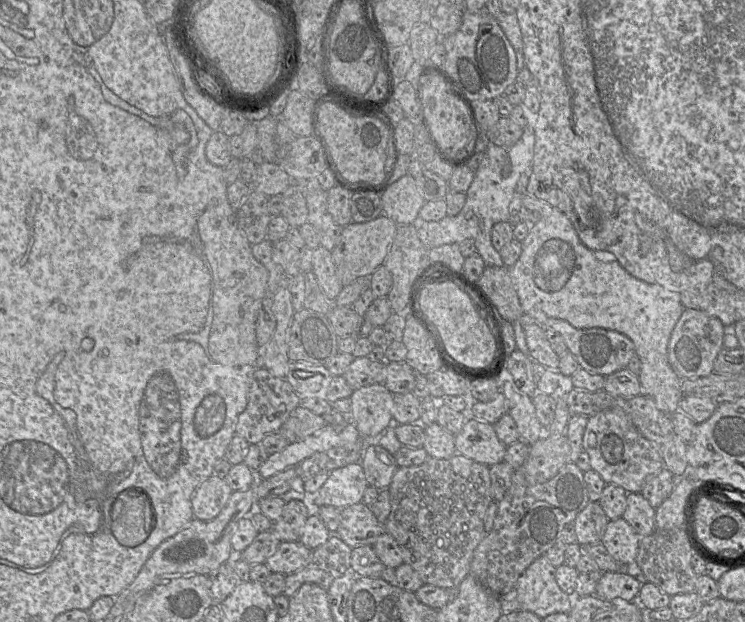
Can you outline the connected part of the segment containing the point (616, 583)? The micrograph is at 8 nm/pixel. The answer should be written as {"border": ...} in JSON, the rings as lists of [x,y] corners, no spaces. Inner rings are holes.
{"border":[[[625,571],[602,572],[594,595],[601,599],[633,601],[639,595],[642,584]]]}

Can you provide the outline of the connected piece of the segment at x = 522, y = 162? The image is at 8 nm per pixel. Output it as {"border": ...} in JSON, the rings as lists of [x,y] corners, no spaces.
{"border":[[[525,128],[523,130],[524,130],[524,132],[523,132],[523,135],[521,136],[521,138],[514,145],[512,145],[510,147],[496,146],[496,145],[489,143],[486,150],[482,153],[482,159],[481,159],[478,167],[475,170],[474,179],[473,179],[470,187],[468,188],[468,190],[465,192],[465,194],[466,194],[465,204],[464,204],[463,208],[461,209],[461,211],[457,215],[454,215],[454,216],[447,215],[438,221],[419,221],[418,224],[405,224],[405,225],[415,225],[416,227],[421,227],[424,230],[426,230],[426,232],[428,233],[428,237],[429,237],[429,247],[439,247],[439,246],[447,245],[447,244],[458,244],[459,251],[465,258],[469,257],[470,255],[473,255],[477,252],[483,258],[486,265],[504,266],[503,261],[499,255],[499,252],[492,245],[491,230],[492,230],[492,227],[496,223],[502,222],[502,221],[509,221],[509,213],[510,213],[509,206],[510,206],[513,198],[516,195],[517,182],[523,173],[530,170],[531,165],[532,165],[533,156],[534,156],[534,146],[535,146],[534,132],[533,132],[532,128]]]}

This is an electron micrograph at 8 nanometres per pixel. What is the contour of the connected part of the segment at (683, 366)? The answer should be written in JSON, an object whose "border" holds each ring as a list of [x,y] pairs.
{"border":[[[685,309],[672,331],[668,344],[668,361],[675,374],[682,380],[712,374],[715,359],[723,349],[725,333],[725,326],[719,319],[699,310]]]}

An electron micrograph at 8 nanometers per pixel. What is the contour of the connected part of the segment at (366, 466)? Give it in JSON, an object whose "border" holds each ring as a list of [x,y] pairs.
{"border":[[[367,445],[360,461],[368,486],[388,489],[398,469],[395,456],[380,445]]]}

